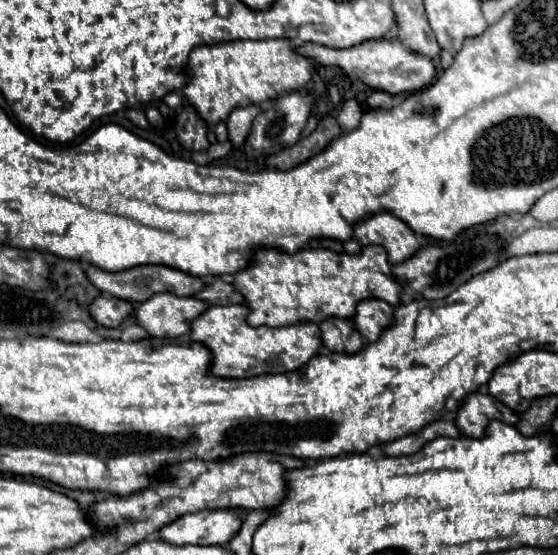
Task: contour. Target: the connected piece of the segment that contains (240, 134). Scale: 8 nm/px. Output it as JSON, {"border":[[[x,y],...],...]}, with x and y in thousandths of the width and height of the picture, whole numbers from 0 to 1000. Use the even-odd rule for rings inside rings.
{"border":[[[441,193],[441,196],[419,196],[405,218],[409,229],[409,250],[416,265],[430,268],[448,240],[455,211],[470,200],[470,193]]]}

